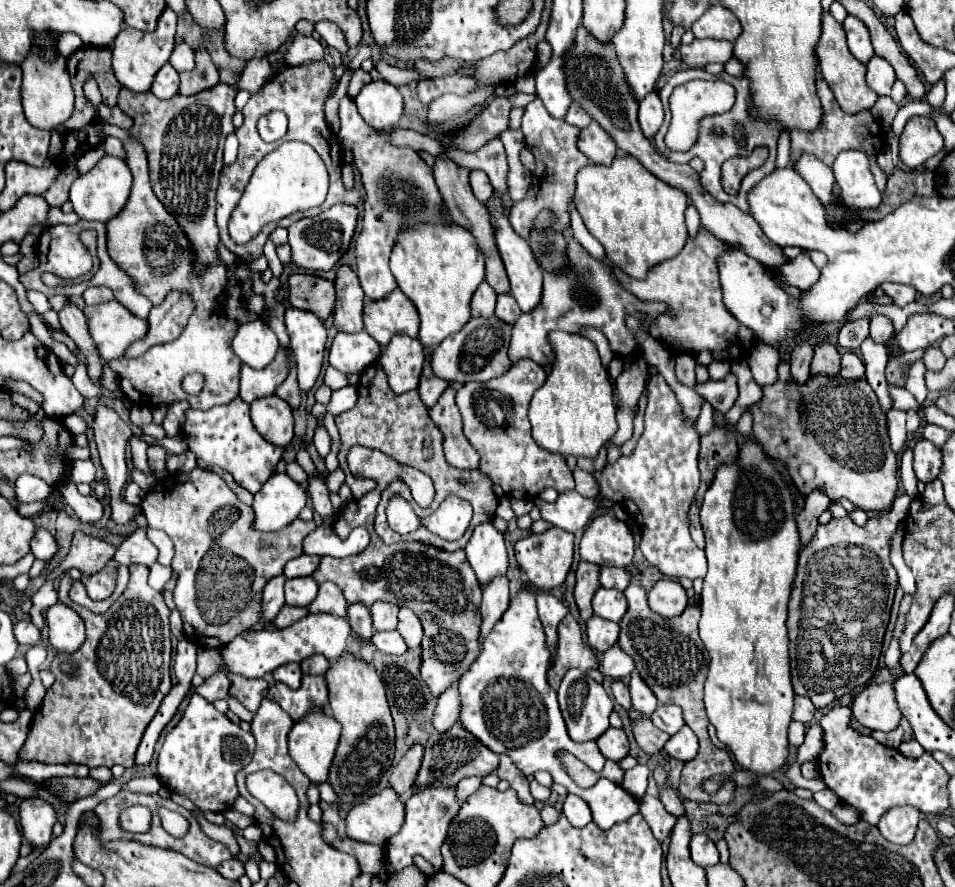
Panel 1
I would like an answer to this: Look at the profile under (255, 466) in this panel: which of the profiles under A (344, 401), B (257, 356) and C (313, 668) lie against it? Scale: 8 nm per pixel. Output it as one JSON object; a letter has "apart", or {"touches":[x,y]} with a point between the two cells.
{"A":"apart","B":"apart","C":"apart"}

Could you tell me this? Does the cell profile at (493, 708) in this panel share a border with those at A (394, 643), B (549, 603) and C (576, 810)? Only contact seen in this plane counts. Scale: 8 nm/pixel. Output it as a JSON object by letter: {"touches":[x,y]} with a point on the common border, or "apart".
{"A":"apart","B":{"touches":[543,626]},"C":{"touches":[584,801]}}

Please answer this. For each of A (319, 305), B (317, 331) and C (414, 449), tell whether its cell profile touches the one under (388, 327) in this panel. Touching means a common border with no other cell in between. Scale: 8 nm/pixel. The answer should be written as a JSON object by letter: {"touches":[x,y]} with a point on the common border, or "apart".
{"A":"apart","B":"apart","C":"apart"}

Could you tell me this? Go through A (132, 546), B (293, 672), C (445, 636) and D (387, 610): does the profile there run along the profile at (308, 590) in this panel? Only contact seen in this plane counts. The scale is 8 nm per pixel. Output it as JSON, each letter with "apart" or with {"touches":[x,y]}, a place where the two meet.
{"A":"apart","B":"apart","C":{"touches":[315,580]},"D":"apart"}

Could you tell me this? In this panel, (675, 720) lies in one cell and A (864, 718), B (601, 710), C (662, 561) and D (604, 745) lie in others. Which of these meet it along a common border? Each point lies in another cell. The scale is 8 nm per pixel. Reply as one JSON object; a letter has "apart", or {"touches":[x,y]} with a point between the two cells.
{"A":"apart","B":"apart","C":"apart","D":"apart"}

